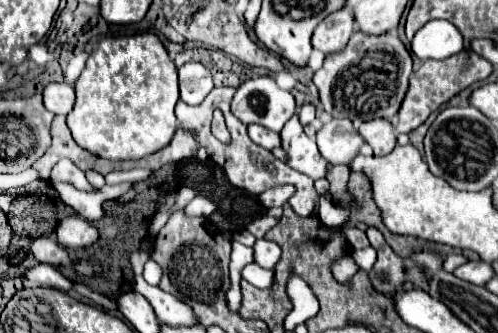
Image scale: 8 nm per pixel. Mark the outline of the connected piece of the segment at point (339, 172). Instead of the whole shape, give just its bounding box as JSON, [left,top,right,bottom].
[327,165,353,205]

